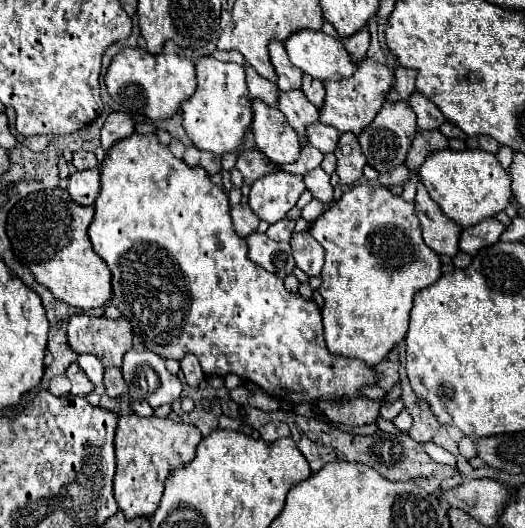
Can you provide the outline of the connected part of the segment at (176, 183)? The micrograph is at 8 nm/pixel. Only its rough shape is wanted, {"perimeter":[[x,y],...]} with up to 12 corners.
{"perimeter":[[155,135],[101,169],[93,251],[163,359],[291,405],[375,371],[247,257]]}

